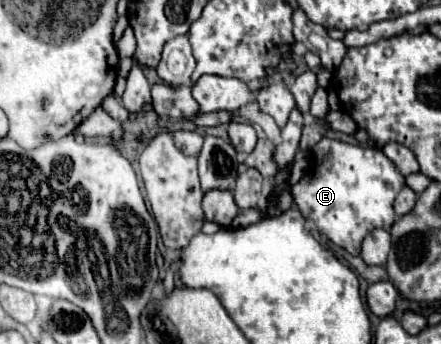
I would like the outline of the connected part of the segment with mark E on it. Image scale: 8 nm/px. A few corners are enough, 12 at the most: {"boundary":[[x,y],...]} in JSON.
{"boundary":[[324,137],[294,203],[360,255],[390,231],[404,175],[380,147]]}

